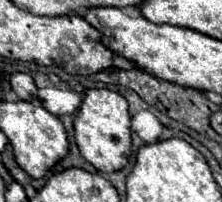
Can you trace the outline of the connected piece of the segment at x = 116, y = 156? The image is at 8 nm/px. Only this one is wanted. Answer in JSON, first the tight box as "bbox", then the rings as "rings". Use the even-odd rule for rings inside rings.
{"bbox":[75,90,131,172],"rings":[[[87,90],[75,116],[75,142],[81,156],[101,172],[121,170],[131,156],[131,124],[127,102],[121,94],[111,90]]]}

